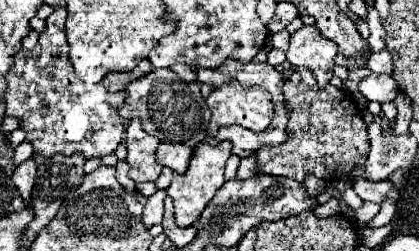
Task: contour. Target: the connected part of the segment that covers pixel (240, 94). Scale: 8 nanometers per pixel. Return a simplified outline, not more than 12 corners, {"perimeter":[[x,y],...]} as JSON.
{"perimeter":[[233,79],[207,97],[209,135],[223,125],[265,131],[269,91]]}

